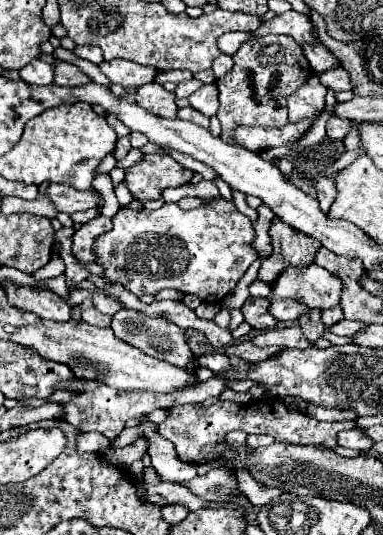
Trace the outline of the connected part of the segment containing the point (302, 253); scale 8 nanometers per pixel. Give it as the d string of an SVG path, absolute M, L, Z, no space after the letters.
M273 218L269 236L273 254L261 264L257 274L257 278L267 284L273 284L279 272L283 272L287 266L309 266L317 248L321 246L315 238L287 226L285 222L279 222L279 218Z

